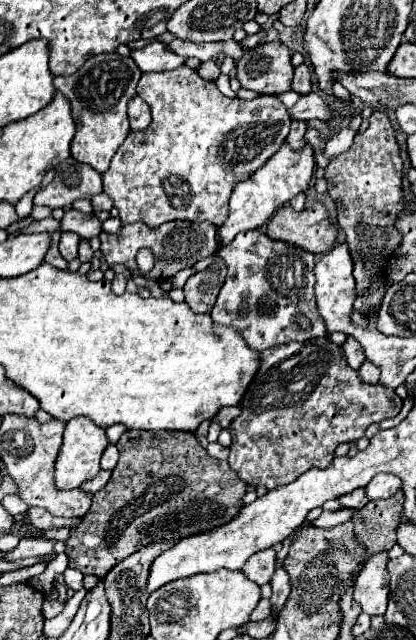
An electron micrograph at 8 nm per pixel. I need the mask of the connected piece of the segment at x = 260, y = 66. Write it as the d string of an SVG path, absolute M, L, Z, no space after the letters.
M267 41L247 51L237 61L241 87L261 95L281 95L291 89L291 53L281 41Z

